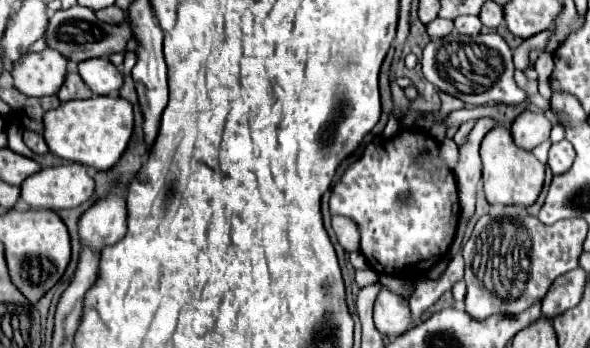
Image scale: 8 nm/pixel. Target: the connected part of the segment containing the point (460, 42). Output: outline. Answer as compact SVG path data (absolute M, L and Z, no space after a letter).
M451 32L443 38L435 38L431 40L425 50L423 50L423 58L421 58L421 66L423 66L423 76L435 84L439 90L455 96L455 98L461 98L465 102L489 102L493 100L491 92L515 92L515 104L523 102L527 98L527 94L523 92L515 80L513 80L513 60L511 60L511 48L507 46L507 42L495 34L495 32L489 32L493 36L461 36L457 32Z

